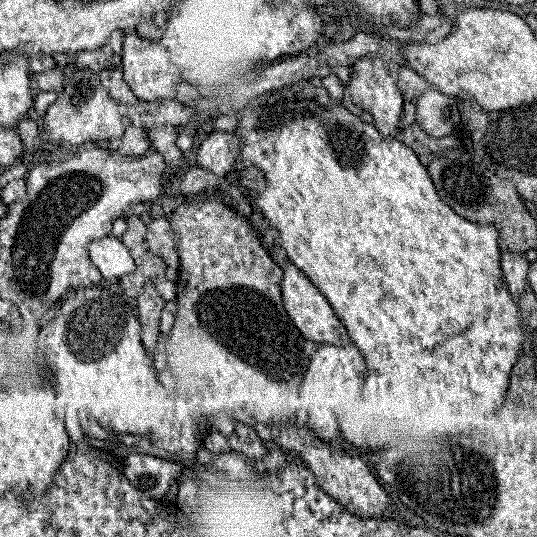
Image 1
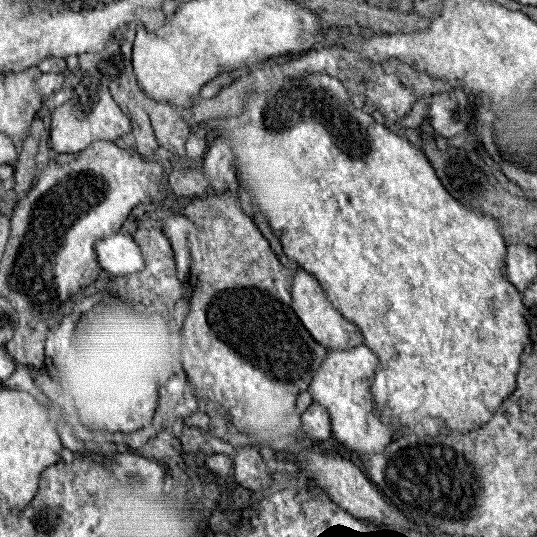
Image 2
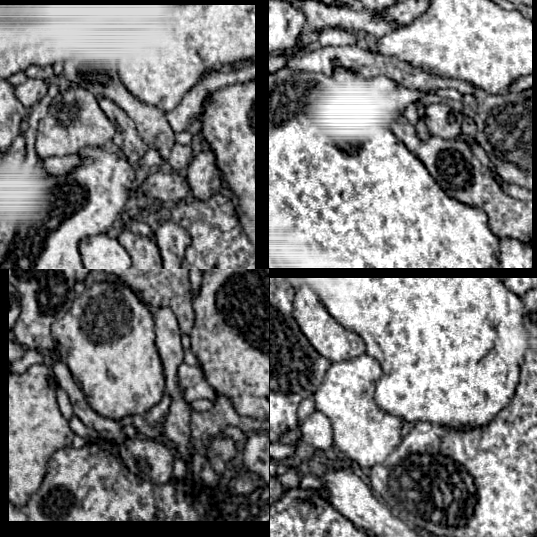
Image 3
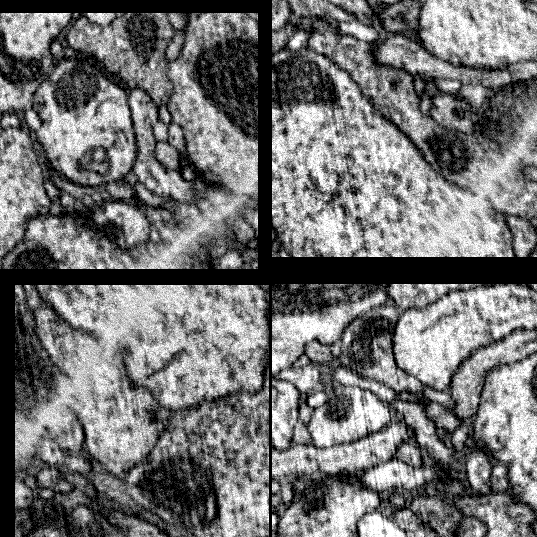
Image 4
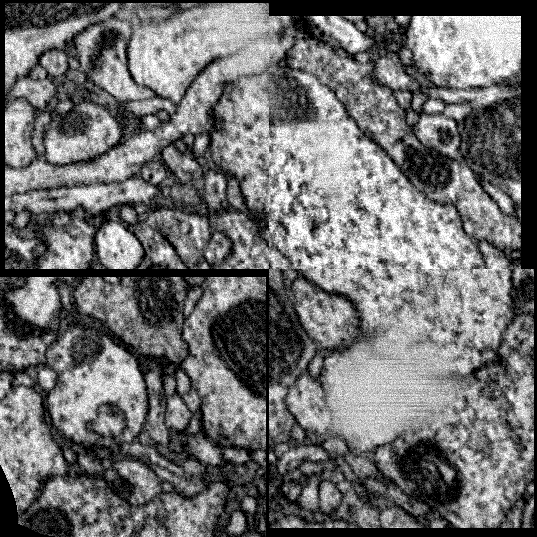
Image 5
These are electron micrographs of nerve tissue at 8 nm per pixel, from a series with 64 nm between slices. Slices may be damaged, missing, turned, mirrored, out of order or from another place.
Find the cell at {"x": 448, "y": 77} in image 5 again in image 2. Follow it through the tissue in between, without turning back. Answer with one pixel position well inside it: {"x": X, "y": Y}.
{"x": 485, "y": 48}

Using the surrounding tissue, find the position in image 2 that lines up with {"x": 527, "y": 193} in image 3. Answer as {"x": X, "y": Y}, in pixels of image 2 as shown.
{"x": 532, "y": 194}

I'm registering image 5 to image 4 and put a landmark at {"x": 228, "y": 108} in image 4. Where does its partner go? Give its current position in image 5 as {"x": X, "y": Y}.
{"x": 241, "y": 367}

